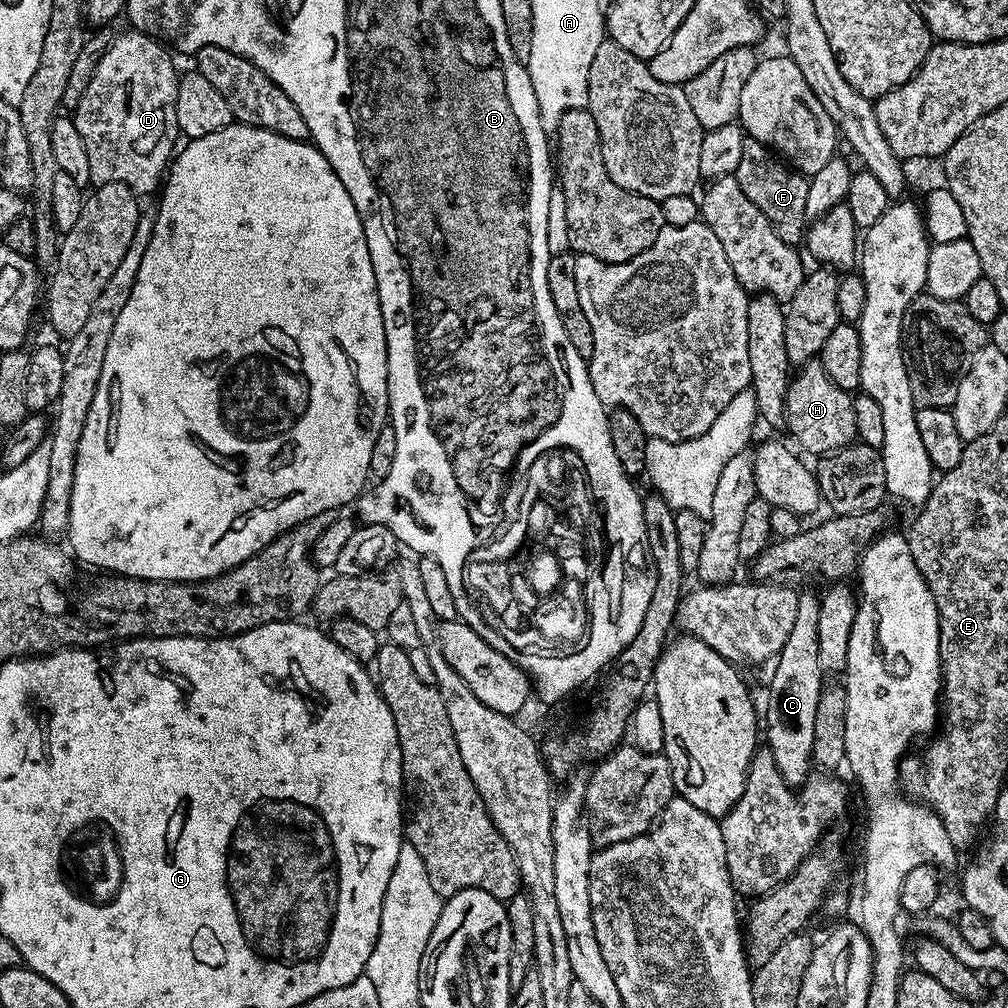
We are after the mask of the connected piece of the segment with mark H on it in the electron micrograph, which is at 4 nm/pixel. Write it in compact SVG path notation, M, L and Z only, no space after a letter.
M819 359L810 360L799 369L800 372L791 377L788 382L786 394L786 432L789 432L802 447L815 454L831 454L838 448L846 448L857 439L854 426L854 406L852 396L842 389L837 388L836 383L826 374L826 370L820 366Z

